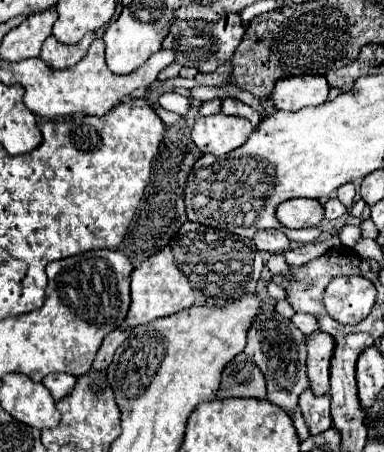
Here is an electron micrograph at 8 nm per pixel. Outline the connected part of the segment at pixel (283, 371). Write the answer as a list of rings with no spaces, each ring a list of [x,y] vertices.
[[[262,311],[248,331],[248,345],[244,353],[252,353],[254,363],[262,369],[268,383],[268,401],[286,411],[298,407],[300,393],[310,385],[306,377],[306,335],[290,319],[278,315],[276,311]]]

